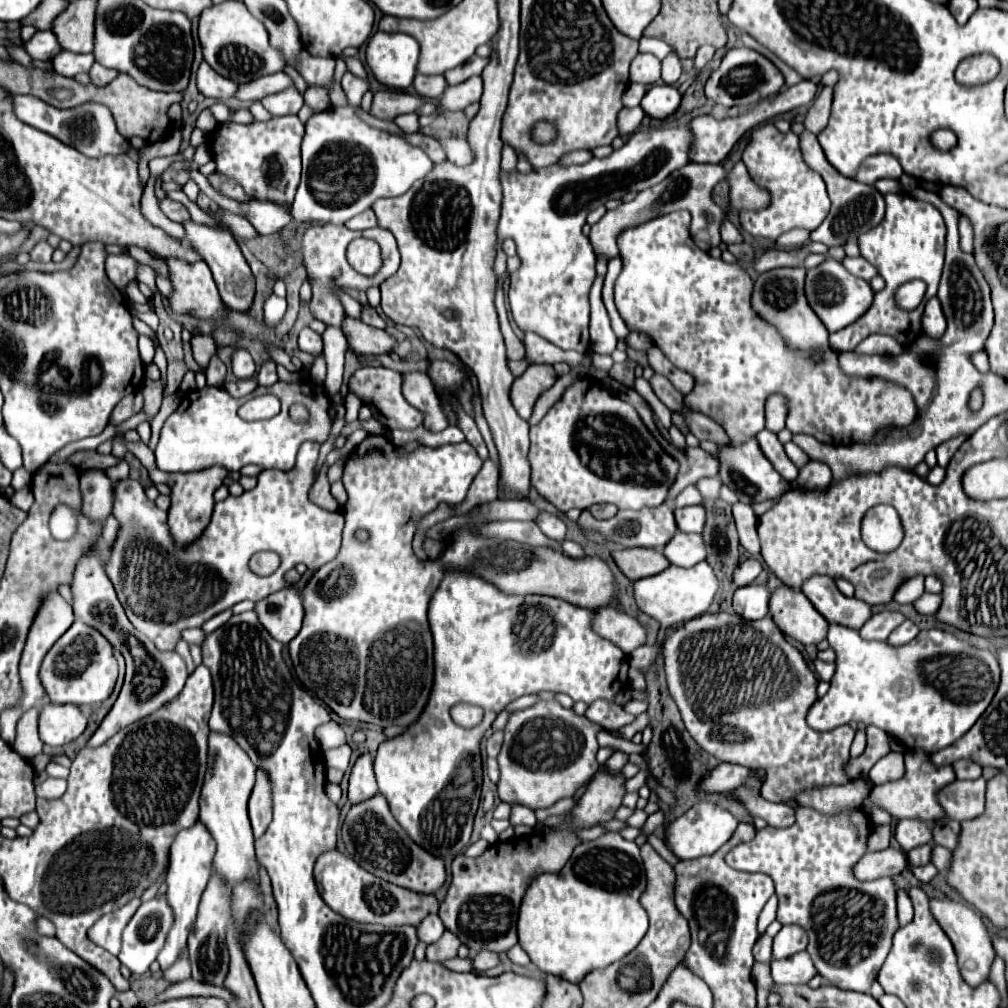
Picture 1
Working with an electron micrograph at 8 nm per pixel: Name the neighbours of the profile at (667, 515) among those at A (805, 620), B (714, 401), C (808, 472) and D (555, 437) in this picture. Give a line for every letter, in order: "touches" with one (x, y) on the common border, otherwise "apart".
A: apart
B: apart
C: apart
D: touches (642, 507)

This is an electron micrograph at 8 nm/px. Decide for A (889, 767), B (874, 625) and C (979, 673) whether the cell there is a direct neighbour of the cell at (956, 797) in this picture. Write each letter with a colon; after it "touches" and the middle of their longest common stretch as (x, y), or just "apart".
A: apart
B: apart
C: apart

